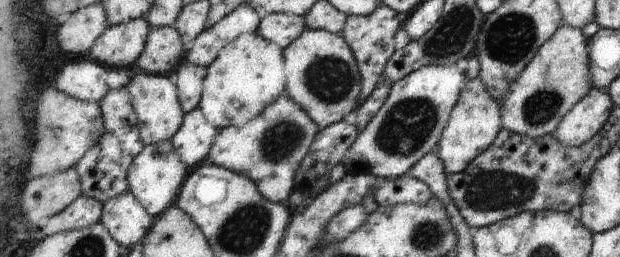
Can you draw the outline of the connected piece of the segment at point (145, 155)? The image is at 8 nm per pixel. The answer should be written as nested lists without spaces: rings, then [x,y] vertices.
[[[170,141],[145,145],[128,168],[128,190],[143,205],[149,216],[158,217],[175,205],[178,190],[187,177],[187,165],[179,160]]]

